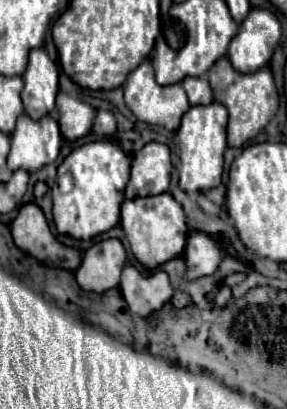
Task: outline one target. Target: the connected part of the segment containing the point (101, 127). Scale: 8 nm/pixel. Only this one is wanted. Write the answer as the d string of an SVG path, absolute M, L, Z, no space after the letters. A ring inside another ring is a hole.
M97 111L95 123L93 123L93 131L95 131L97 135L103 135L103 137L115 135L117 123L115 123L113 113L111 113L111 111Z

